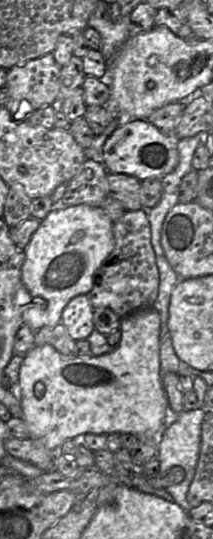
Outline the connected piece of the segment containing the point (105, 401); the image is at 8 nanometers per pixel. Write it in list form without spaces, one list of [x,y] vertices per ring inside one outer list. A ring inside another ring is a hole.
[[[153,307],[143,308],[134,311],[121,319],[120,330],[121,340],[117,347],[112,352],[100,356],[66,356],[58,352],[52,345],[44,344],[42,346],[35,346],[30,349],[23,356],[23,361],[19,370],[18,384],[21,389],[21,418],[25,421],[30,433],[30,438],[41,439],[45,447],[53,453],[58,453],[60,446],[68,439],[83,438],[86,434],[105,434],[111,433],[130,433],[139,438],[154,438],[157,440],[157,458],[158,458],[158,437],[161,436],[165,430],[165,418],[167,409],[169,408],[168,399],[162,384],[162,376],[160,371],[160,315]],[[37,382],[42,382],[45,386],[44,395],[37,398],[34,394],[34,385]]]

